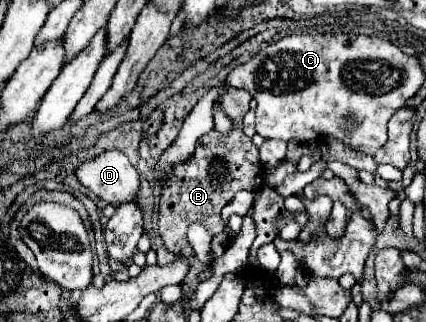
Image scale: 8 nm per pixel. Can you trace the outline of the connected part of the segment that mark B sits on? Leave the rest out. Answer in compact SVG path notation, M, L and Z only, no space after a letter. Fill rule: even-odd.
M230 89L222 95L220 103L226 115L234 121L234 131L230 135L220 135L216 131L206 133L198 145L194 155L172 169L172 175L166 179L160 195L160 213L158 213L158 233L164 241L164 247L178 257L194 257L194 249L188 243L188 227L192 223L202 223L210 235L218 235L224 229L220 221L220 211L234 199L234 195L242 189L258 191L264 181L264 169L258 161L258 147L252 143L248 135L242 131L242 121L246 111L250 110L250 93L242 89ZM220 161L224 161L226 171L220 173Z

